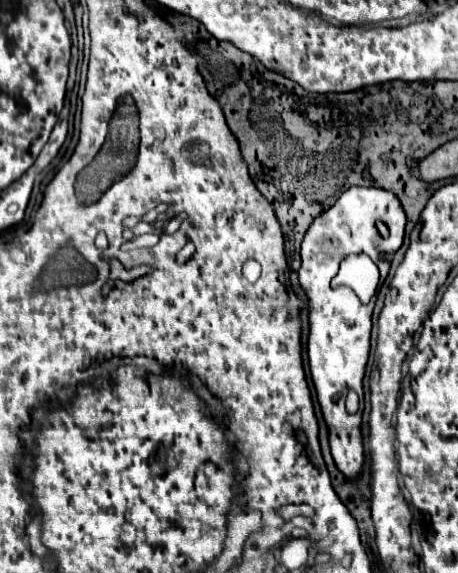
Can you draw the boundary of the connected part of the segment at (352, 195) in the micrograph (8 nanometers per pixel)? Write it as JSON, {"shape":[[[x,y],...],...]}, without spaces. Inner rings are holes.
{"shape":[[[348,188],[338,202],[318,216],[302,242],[302,268],[300,268],[300,284],[310,298],[310,338],[308,338],[308,358],[310,372],[316,386],[318,402],[324,414],[324,422],[330,434],[332,458],[338,470],[356,480],[364,468],[364,446],[362,446],[362,411],[364,409],[363,378],[370,352],[370,328],[372,328],[372,308],[374,300],[368,304],[360,304],[354,291],[347,286],[332,288],[331,280],[338,272],[340,262],[348,254],[364,252],[368,254],[376,266],[380,268],[380,276],[386,278],[390,270],[390,262],[394,252],[402,246],[404,240],[406,216],[398,202],[398,198],[382,188]],[[348,390],[354,390],[359,397],[359,410],[350,416],[344,408]]]}

